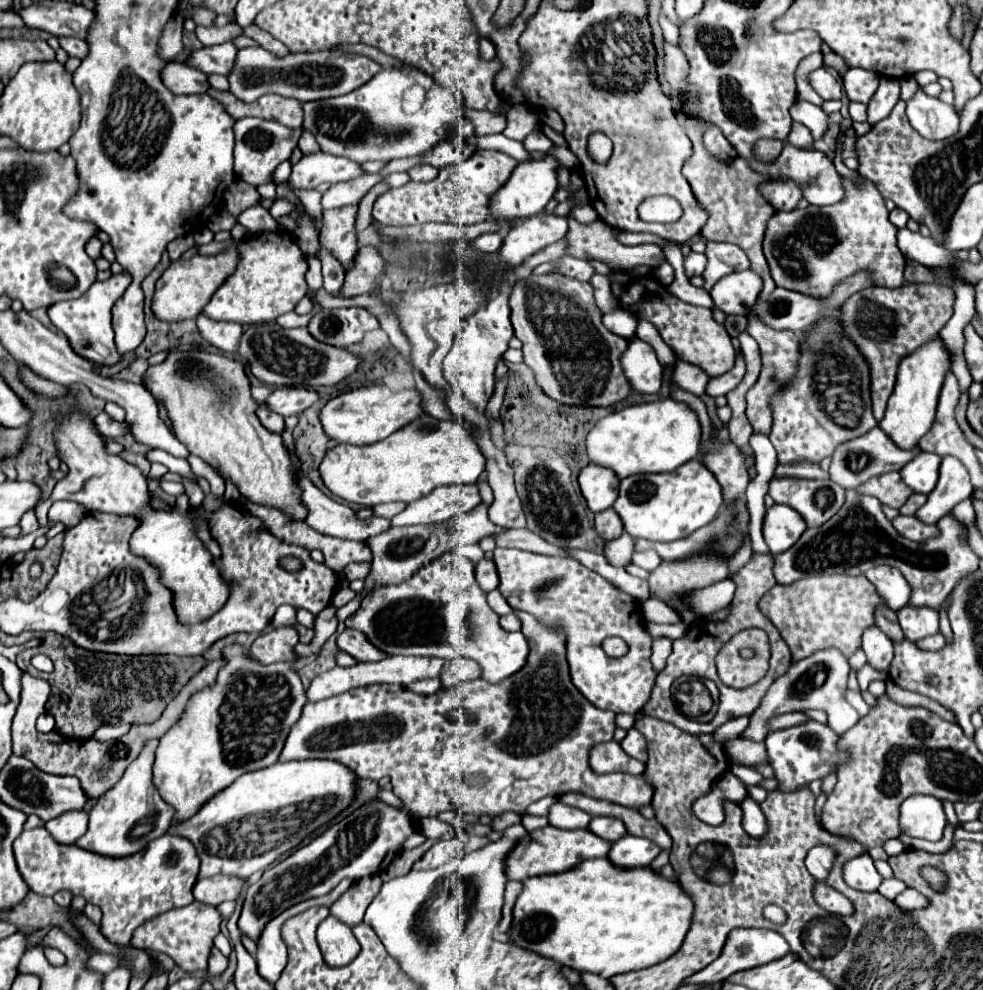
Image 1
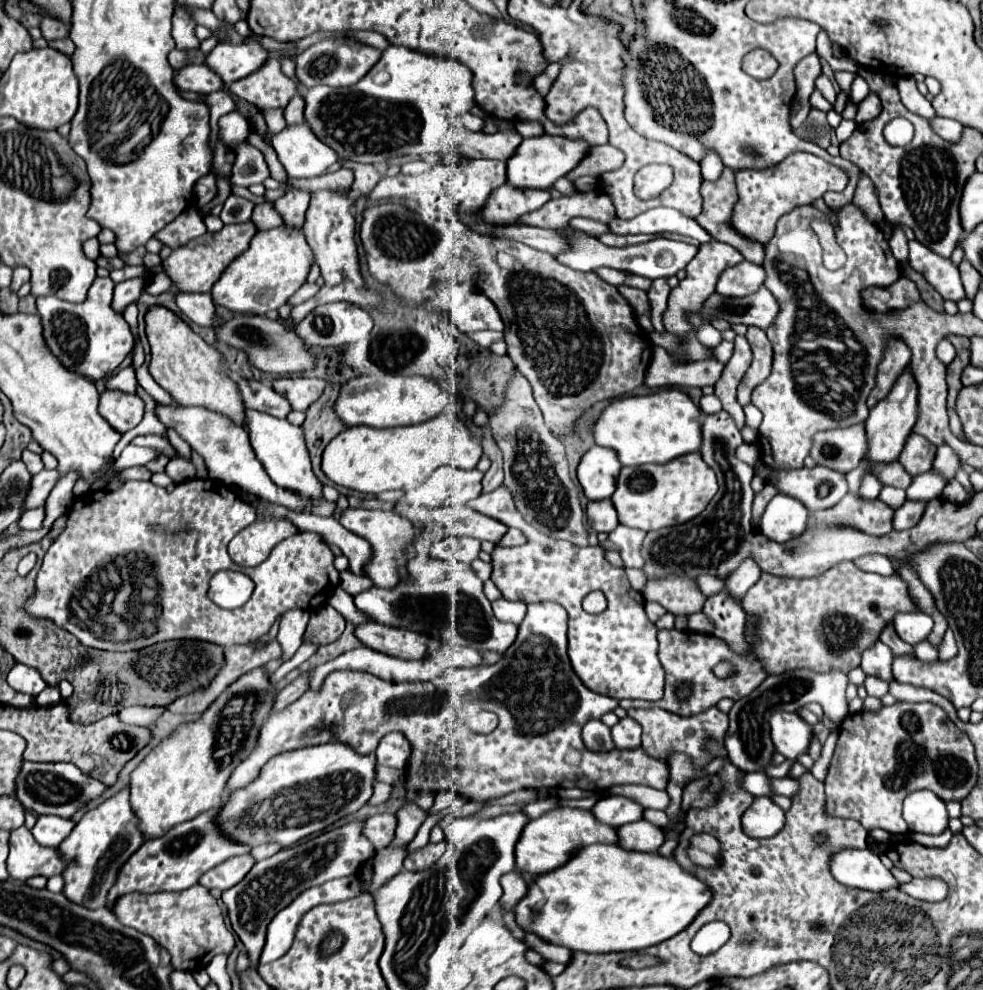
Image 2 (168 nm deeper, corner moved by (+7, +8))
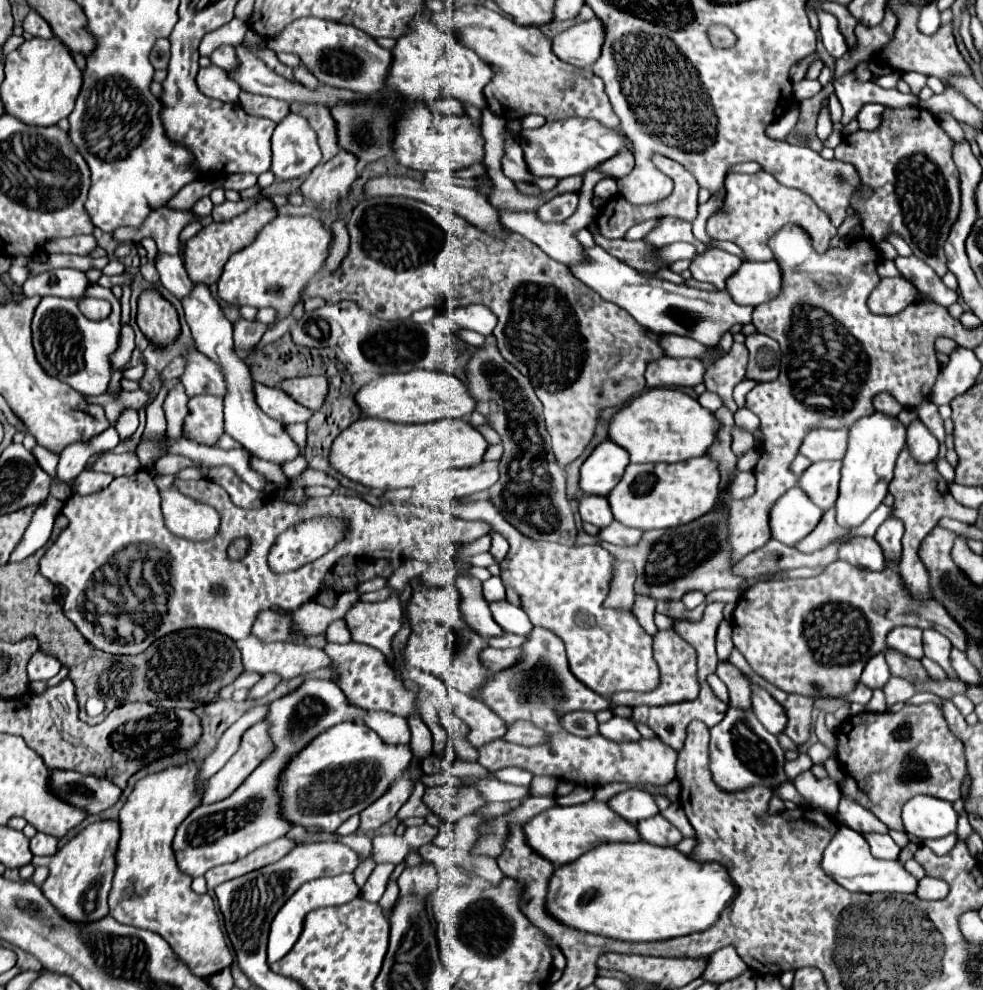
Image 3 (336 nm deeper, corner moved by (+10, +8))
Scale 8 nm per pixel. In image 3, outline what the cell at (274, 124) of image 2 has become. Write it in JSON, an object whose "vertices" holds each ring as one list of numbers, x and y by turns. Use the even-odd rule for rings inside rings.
{"vertices":[[240,93,240,103,242,103,242,107,246,109,248,115,264,117,264,119,270,119,274,123,280,123,290,113,290,105,286,101,280,101,280,99,274,99,274,97]]}

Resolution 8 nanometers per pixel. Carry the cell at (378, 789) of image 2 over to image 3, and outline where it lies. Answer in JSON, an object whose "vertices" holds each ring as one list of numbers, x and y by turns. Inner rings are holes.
{"vertices":[[359,814,353,815,347,819,336,831,339,835,345,836,351,833,354,833,359,827,360,818]]}

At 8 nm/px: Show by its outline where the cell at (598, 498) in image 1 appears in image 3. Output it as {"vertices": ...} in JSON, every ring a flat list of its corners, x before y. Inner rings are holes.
{"vertices":[[602,441,580,469,580,489,584,495,608,495,624,475,628,453,612,441]]}

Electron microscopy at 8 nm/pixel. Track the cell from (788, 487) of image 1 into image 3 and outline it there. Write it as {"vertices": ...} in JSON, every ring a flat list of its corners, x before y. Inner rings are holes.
{"vertices":[[820,461,812,463,804,475,800,477,800,489,810,497,812,503,820,505,820,509,830,509,838,497,840,483,840,461]]}

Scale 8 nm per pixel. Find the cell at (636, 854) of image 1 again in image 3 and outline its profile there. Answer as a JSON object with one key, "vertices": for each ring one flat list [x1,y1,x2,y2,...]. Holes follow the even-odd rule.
{"vertices":[[656,815,656,817,650,817,650,819,638,821,636,827,638,827,640,839,646,841,646,843,674,847,682,839,680,831,676,827,672,827,662,815]]}

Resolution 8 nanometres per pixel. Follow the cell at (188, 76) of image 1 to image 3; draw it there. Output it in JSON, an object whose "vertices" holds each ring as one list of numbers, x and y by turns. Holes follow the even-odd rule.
{"vertices":[[216,65,200,69,196,75,196,85,210,99,218,99,218,101,226,101,226,103,238,101,240,87,226,75,224,69,220,69]]}

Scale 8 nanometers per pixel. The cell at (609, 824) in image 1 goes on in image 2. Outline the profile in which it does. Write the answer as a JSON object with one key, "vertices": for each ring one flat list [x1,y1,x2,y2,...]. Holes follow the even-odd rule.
{"vertices":[[609,795,603,797,593,809,595,817,599,817,599,821,605,821,611,827,621,827,625,823,633,823,643,819,643,807,627,797,617,797,617,795]]}

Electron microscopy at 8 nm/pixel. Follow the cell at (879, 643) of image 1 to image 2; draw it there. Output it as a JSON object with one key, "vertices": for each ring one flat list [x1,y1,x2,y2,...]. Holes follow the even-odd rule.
{"vertices":[[877,641,871,649,867,649,867,653,863,653,861,669,865,671,865,675,873,675,873,677,879,677,889,683,893,679,891,663,893,663,891,649,887,649,887,645]]}

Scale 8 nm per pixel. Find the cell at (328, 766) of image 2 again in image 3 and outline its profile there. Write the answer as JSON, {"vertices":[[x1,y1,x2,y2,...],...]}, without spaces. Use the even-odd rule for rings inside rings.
{"vertices":[[338,723,314,737,308,747,304,747,286,763,276,789,280,795,280,815,292,825,302,825,306,829,318,827,322,831,336,831,348,817,352,817,354,813,362,813,370,803,374,803,394,779,402,777,410,761,410,747,382,743,380,737,364,723]]}

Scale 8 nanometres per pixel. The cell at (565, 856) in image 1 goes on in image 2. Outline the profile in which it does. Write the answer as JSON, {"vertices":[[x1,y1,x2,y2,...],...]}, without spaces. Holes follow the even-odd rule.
{"vertices":[[557,807,525,825,515,847,515,865,517,869,527,871,531,875,549,873,551,869,565,865,579,849,593,843,617,843,617,829,597,821,595,815,587,809]]}

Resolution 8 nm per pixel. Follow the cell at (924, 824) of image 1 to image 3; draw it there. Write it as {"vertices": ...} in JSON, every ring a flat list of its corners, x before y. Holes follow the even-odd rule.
{"vertices":[[928,795,912,797,902,809,902,821,904,821,906,831,920,837,920,839,940,839,940,837,954,833,956,831,956,819,958,819,958,813,952,809,952,803,942,801,942,799,934,799]]}

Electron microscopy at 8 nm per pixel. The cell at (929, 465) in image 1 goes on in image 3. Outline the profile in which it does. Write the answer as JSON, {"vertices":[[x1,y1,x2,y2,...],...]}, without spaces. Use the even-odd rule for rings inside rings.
{"vertices":[[914,419,908,425,908,439,906,447,912,453,912,457,918,463,930,463,938,455,938,441,936,437,926,429,926,425,920,419]]}

